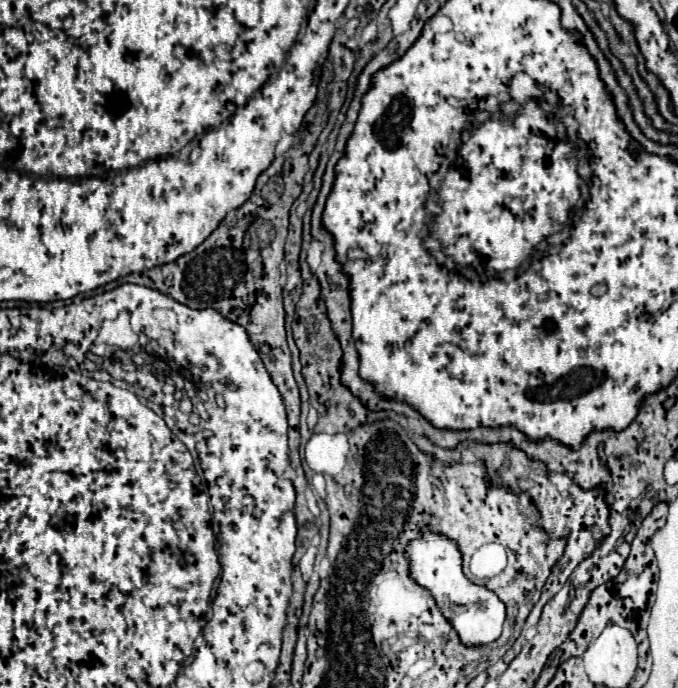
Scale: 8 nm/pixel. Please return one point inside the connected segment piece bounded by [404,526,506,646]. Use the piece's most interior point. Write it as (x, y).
(477, 614)

